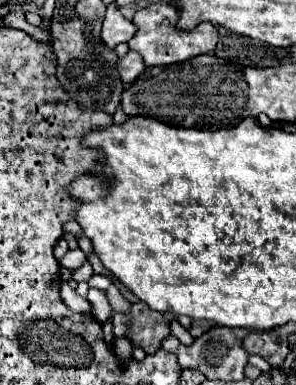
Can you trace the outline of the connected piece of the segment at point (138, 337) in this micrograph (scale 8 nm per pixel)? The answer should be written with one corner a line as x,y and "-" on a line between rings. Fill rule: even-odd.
137,301
131,307
129,315
119,315
113,313
113,335
121,337
125,335
127,327
131,325
131,343
133,345
141,345
145,349
145,353
153,353
161,347
161,341
169,335
169,321
165,321
165,317
147,307
147,303

